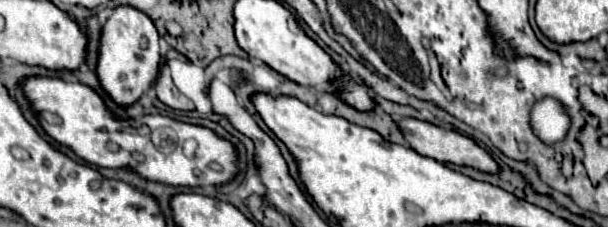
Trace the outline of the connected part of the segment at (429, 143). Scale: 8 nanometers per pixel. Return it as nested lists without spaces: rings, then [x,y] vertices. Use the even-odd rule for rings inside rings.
[[[400,119],[398,125],[400,125],[408,145],[424,157],[432,157],[440,163],[454,163],[454,165],[472,167],[472,169],[478,169],[482,173],[498,173],[500,171],[500,165],[492,159],[492,155],[486,149],[482,149],[470,137],[466,137],[454,129],[442,129],[442,127],[436,127],[432,123],[418,121],[418,119]]]

